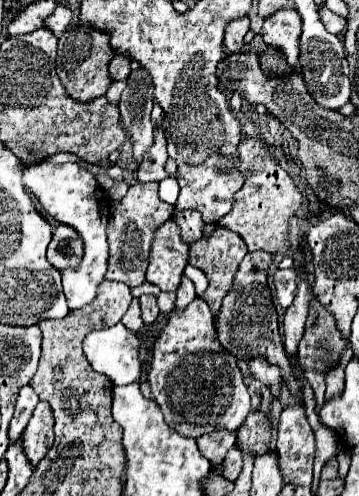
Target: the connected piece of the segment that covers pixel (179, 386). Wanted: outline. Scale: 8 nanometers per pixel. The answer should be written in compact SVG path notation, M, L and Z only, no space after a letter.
M193 299L185 309L173 309L169 321L155 343L151 369L147 373L153 399L173 429L181 435L197 437L227 429L237 433L251 411L249 391L237 367L237 359L219 343L213 325L213 313L207 303Z

